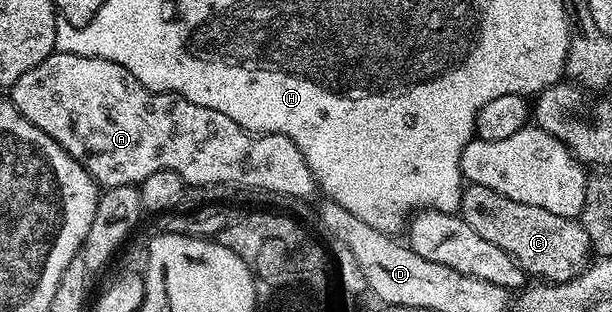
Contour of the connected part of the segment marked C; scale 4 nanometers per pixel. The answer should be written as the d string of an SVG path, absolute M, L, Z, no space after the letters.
M472 184L462 189L459 213L464 222L471 224L471 228L475 228L479 236L483 236L483 240L495 244L498 248L503 248L503 252L510 254L521 265L526 275L533 277L534 274L537 277L534 279L544 280L546 283L570 282L572 278L578 278L591 261L589 237L577 218L555 216L555 212L547 212L547 208L535 208L535 204L523 204L491 188Z

